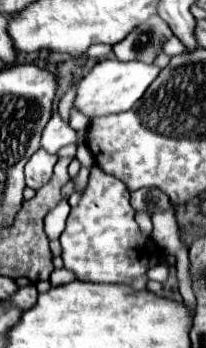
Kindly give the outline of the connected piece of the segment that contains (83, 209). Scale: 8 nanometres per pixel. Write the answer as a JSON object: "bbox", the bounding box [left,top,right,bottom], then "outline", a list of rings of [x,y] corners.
{"bbox":[60,166,158,290],"outline":[[[98,166],[92,168],[88,186],[80,196],[80,202],[70,210],[66,230],[60,236],[62,244],[62,258],[64,266],[72,270],[80,280],[88,282],[106,282],[106,284],[128,284],[134,290],[144,290],[146,288],[146,272],[150,268],[150,254],[152,254],[152,266],[158,264],[158,248],[152,242],[152,238],[142,236],[136,220],[134,220],[134,210],[130,206],[130,192],[126,190],[124,182],[118,178],[104,174]]]}

